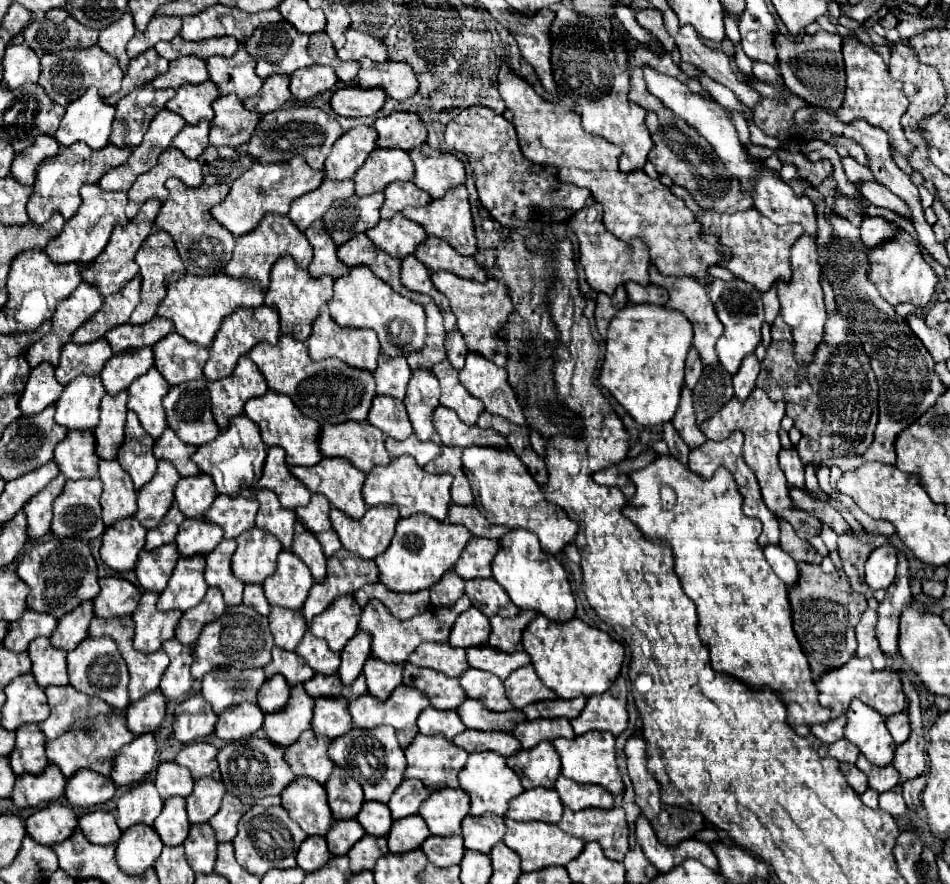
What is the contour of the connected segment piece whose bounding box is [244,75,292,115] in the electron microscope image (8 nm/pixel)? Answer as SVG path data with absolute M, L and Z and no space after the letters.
M272 75L272 77L268 77L264 81L260 93L250 97L248 101L244 101L244 107L246 109L258 109L262 115L284 107L292 97L292 93L288 89L288 83L290 83L288 75Z

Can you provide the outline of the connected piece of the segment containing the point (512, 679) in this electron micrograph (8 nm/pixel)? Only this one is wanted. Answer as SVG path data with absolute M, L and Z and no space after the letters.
M524 665L520 669L516 669L506 681L506 695L510 699L510 703L516 709L524 709L530 703L538 703L538 701L546 701L546 699L556 699L556 693L552 693L552 689L548 689L540 677L536 677L532 665Z

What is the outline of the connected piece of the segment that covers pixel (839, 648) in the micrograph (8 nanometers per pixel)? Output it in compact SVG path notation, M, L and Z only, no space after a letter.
M800 565L800 585L790 589L794 631L802 645L804 655L810 661L814 679L820 679L826 671L846 665L856 651L854 627L860 613L868 607L866 597L852 593L846 575L826 575L818 565Z

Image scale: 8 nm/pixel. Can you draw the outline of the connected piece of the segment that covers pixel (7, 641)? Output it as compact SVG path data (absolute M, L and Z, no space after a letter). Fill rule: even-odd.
M28 609L20 619L10 623L10 631L4 637L2 645L14 653L22 653L28 649L32 639L42 635L50 637L56 625L58 625L56 617L48 617L48 613L36 613Z

